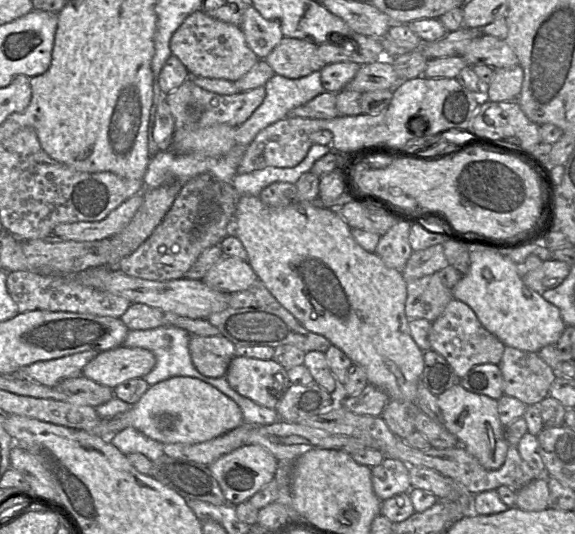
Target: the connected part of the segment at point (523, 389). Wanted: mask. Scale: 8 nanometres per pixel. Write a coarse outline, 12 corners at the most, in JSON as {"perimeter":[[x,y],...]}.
{"perimeter":[[505,346],[498,366],[504,395],[527,406],[557,377],[537,353]]}

